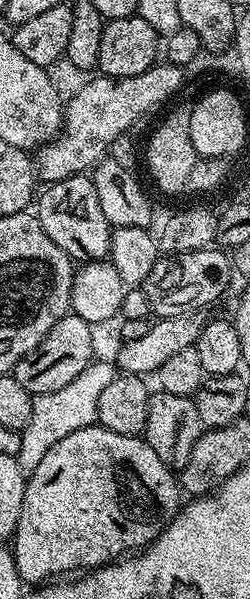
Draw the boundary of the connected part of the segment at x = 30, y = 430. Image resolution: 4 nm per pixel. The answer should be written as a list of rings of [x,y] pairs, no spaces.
[[[93,359],[89,367],[85,367],[77,378],[68,386],[58,391],[45,392],[34,396],[32,414],[29,423],[21,431],[21,450],[18,451],[16,461],[25,475],[29,475],[37,469],[44,459],[45,454],[55,443],[71,435],[73,431],[84,429],[94,424],[98,417],[97,401],[101,397],[101,391],[112,382],[115,376],[114,364],[110,361]]]

